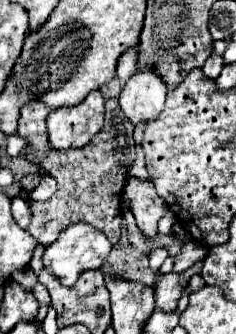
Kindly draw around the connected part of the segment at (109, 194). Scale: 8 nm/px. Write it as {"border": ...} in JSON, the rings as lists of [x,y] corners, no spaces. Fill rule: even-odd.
{"border":[[[116,98],[106,100],[104,106],[104,128],[82,150],[50,150],[42,158],[32,160],[32,164],[54,176],[58,182],[58,190],[50,200],[32,204],[32,222],[28,230],[44,246],[50,246],[60,230],[74,222],[94,224],[108,236],[112,244],[118,244],[120,240],[122,190],[128,180],[128,170],[136,160],[136,148],[132,138],[134,126],[130,126],[130,122],[122,118],[122,110]]]}

